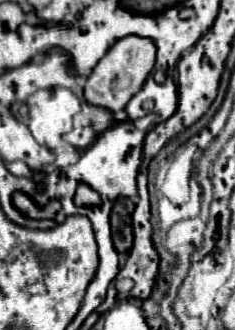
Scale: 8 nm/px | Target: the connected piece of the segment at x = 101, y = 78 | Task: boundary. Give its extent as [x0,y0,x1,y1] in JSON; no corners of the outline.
[84,35,156,119]

